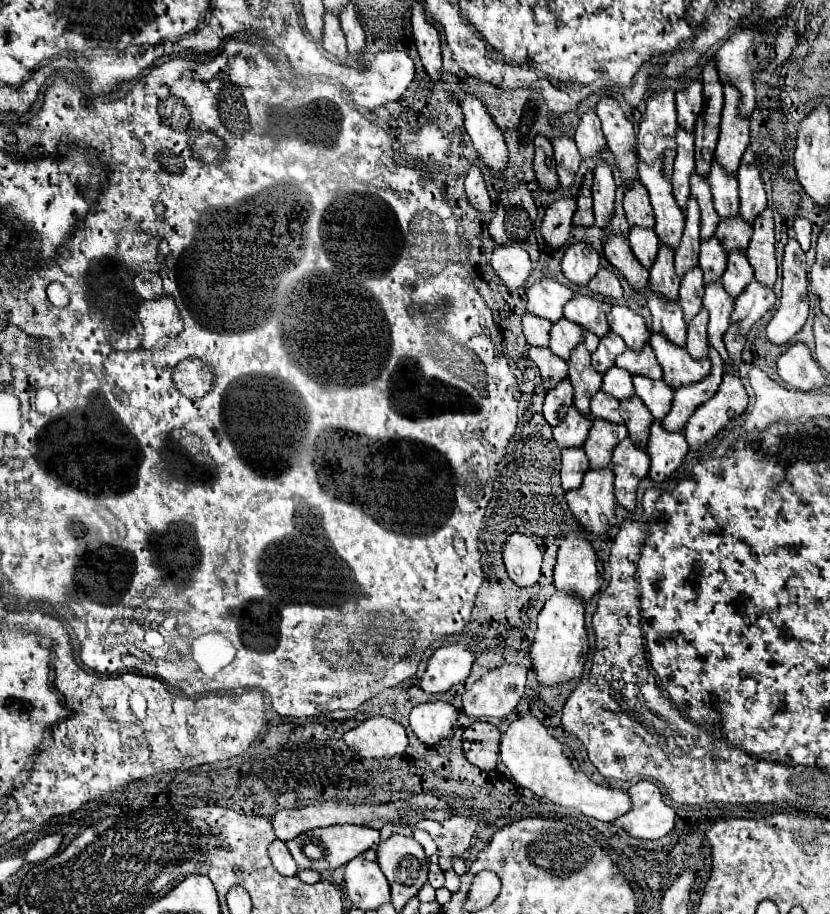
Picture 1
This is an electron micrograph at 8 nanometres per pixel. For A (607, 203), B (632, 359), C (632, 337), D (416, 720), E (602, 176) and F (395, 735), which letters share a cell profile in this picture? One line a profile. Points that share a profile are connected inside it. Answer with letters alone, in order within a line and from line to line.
A E
B
C
D
F

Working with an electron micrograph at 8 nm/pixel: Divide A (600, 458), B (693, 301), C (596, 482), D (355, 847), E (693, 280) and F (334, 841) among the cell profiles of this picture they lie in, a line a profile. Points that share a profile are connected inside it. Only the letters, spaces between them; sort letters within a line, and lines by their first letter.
A
B E
C
D F

